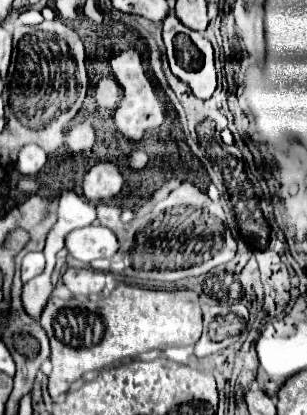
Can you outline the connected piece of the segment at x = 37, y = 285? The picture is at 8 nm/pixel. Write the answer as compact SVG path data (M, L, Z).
M46 250L48 252L48 262L46 262L46 270L36 276L34 280L28 280L22 284L22 308L26 314L30 314L34 320L40 320L42 308L46 306L46 302L50 300L54 286L52 286L52 270L56 264L56 254L58 250Z

